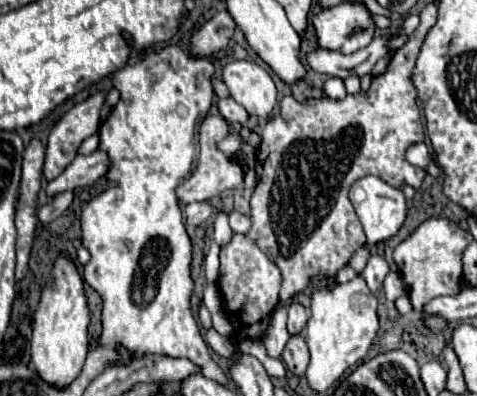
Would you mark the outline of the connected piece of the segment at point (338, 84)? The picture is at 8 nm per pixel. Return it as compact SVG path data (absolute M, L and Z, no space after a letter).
M330 78L326 80L324 84L324 92L328 98L334 98L334 100L342 100L346 96L346 90L344 90L344 82L340 78Z

